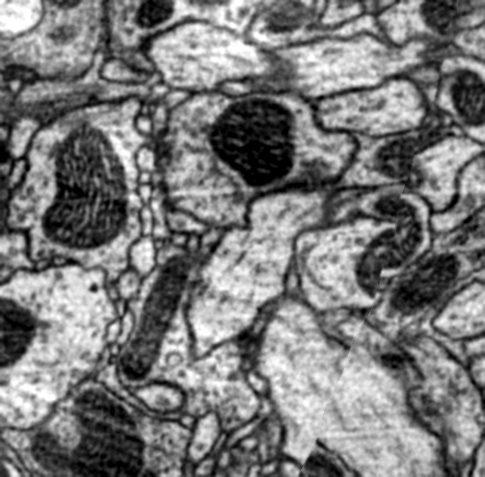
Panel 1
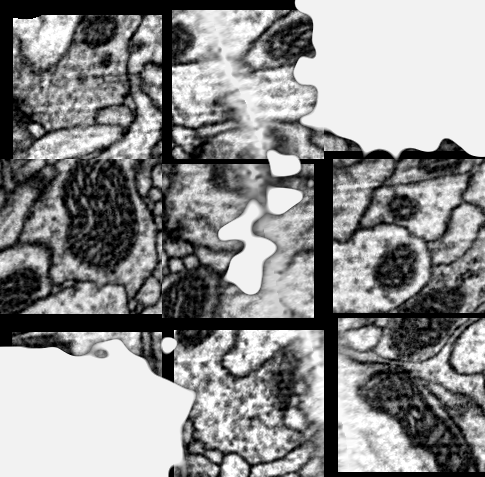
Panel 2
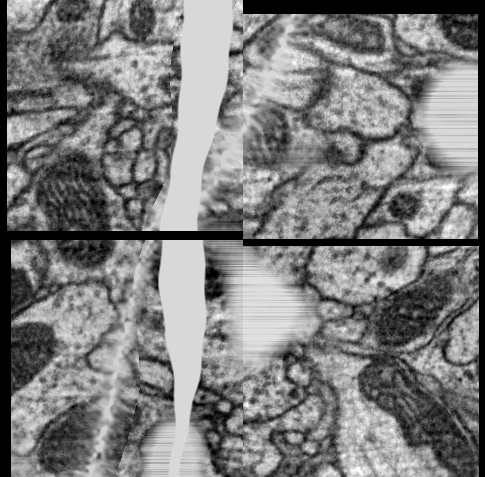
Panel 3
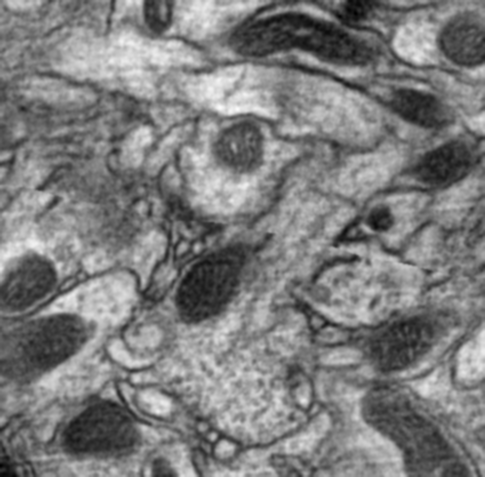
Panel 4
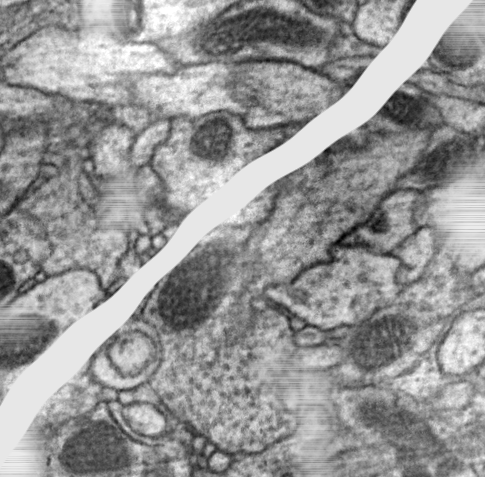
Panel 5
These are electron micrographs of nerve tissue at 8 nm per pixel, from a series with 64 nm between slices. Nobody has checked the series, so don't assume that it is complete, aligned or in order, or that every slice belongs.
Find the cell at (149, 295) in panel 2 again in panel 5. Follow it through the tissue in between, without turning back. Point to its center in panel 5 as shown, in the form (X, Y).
(131, 266)

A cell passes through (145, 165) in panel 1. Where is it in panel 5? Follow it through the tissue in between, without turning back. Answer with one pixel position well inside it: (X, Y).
(156, 134)

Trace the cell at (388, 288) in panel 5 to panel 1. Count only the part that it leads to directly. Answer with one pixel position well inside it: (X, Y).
(329, 260)

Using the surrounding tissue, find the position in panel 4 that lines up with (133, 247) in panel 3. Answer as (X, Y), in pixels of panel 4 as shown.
(160, 239)

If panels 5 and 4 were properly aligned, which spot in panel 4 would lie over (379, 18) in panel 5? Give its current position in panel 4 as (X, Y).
(419, 39)

